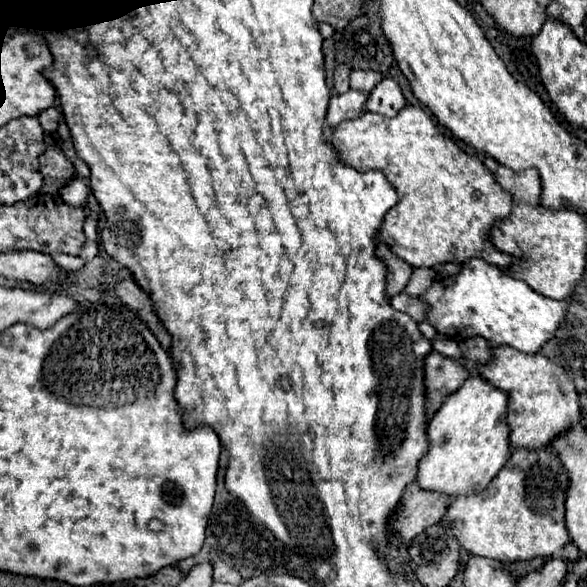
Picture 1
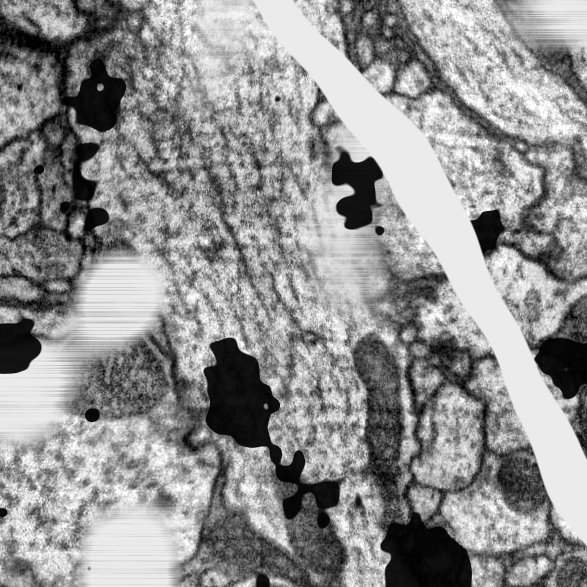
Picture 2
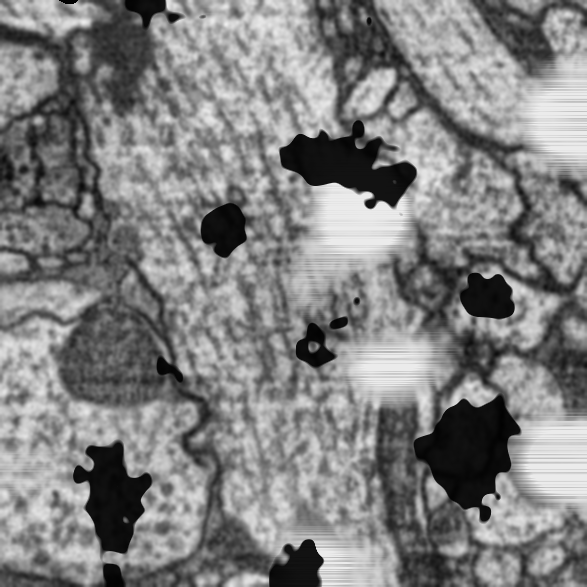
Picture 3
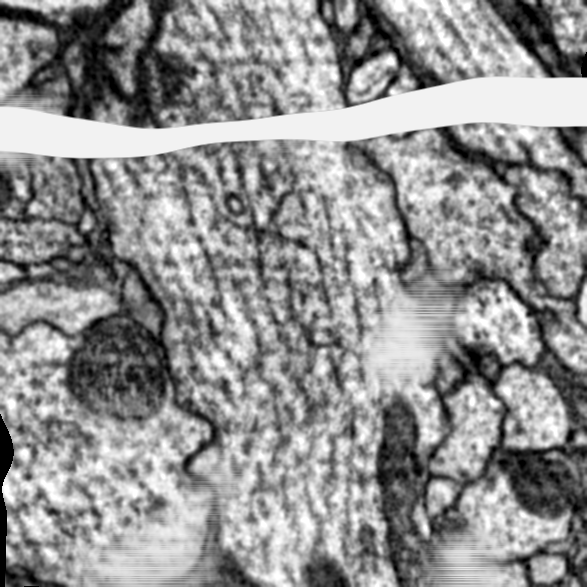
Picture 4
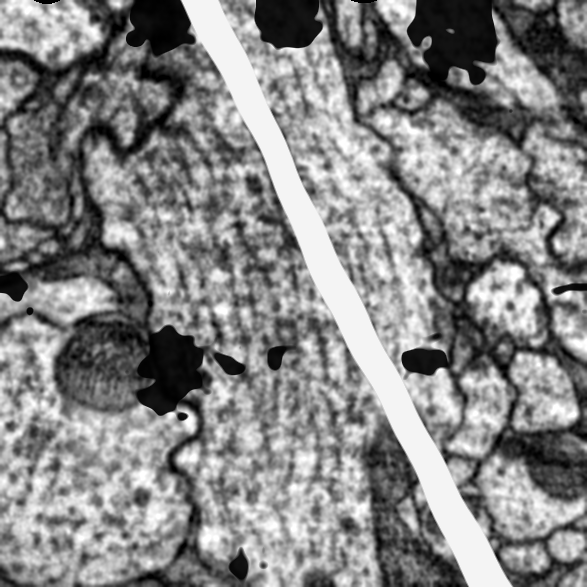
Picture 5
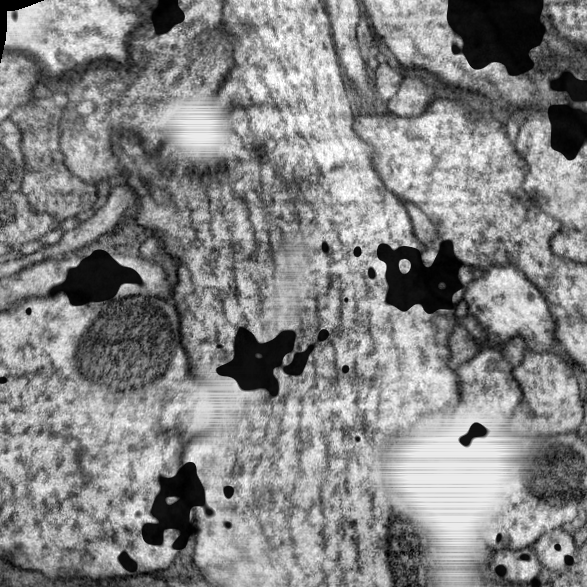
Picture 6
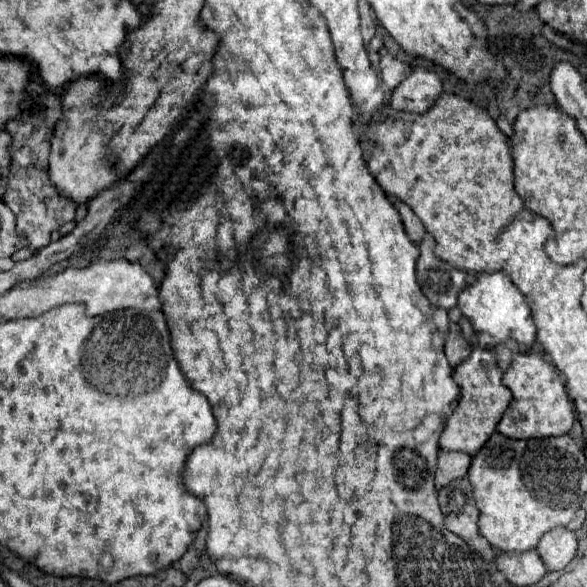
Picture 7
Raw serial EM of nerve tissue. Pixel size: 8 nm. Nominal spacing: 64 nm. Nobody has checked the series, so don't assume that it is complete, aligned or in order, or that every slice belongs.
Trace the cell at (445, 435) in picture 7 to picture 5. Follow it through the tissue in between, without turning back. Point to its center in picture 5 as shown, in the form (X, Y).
(489, 396)

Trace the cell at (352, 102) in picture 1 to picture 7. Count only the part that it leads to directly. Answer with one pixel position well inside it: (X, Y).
(393, 71)

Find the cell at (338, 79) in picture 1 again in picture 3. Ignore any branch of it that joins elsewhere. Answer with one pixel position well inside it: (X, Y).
(354, 64)

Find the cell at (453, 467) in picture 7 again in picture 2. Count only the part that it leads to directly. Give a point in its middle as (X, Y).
(424, 502)

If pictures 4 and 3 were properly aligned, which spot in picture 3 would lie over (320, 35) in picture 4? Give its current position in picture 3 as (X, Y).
(320, 46)

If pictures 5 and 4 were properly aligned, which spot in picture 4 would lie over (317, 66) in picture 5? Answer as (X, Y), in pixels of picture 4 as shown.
(311, 58)

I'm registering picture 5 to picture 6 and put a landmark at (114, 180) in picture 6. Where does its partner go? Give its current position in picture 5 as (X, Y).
(86, 195)

